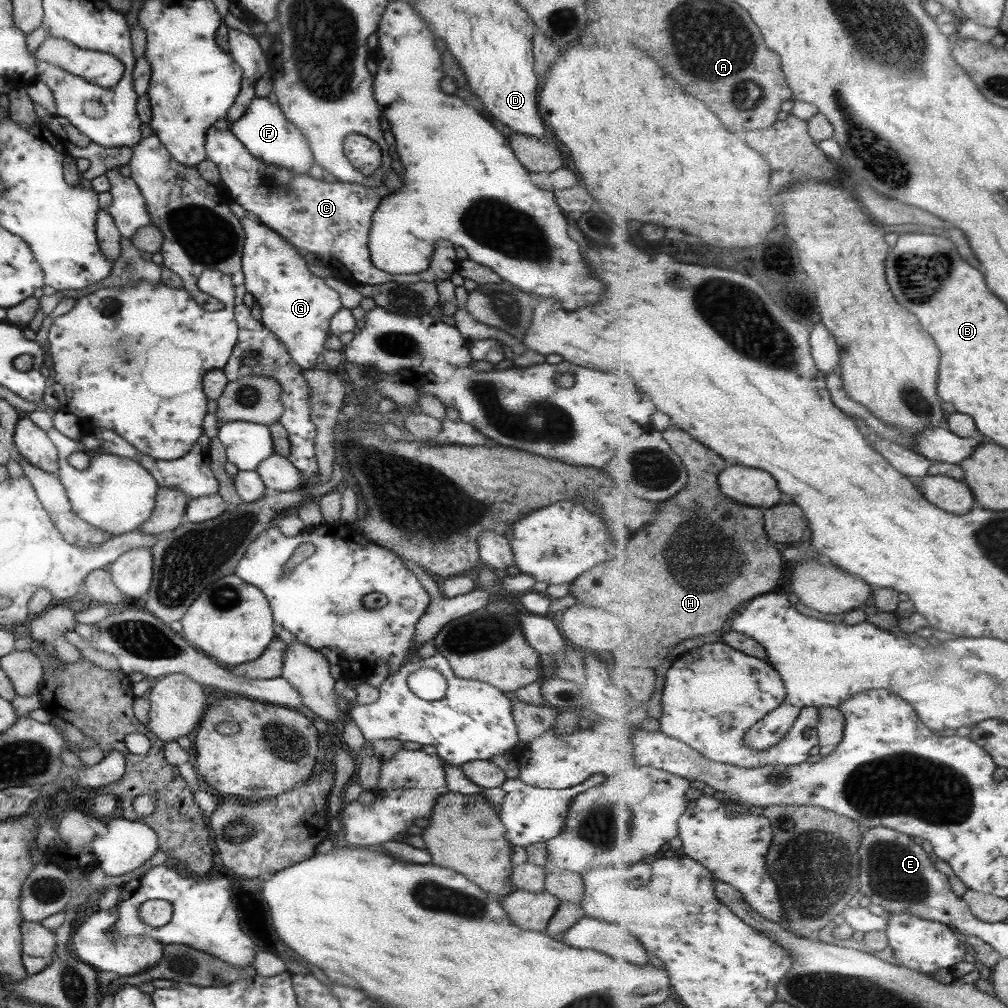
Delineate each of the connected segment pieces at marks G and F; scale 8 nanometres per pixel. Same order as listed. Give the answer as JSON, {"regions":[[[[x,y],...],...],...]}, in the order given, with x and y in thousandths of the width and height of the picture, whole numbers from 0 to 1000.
{"regions":[[[[243,214],[240,220],[240,227],[241,227],[241,247],[240,247],[240,253],[238,256],[239,259],[239,270],[242,274],[242,285],[244,290],[249,292],[251,298],[253,299],[253,302],[255,302],[255,305],[258,307],[258,320],[269,330],[272,331],[280,340],[281,343],[285,347],[285,351],[289,354],[289,357],[297,363],[299,366],[311,366],[311,363],[313,363],[313,357],[316,355],[316,353],[319,352],[319,348],[321,347],[320,341],[322,341],[322,337],[324,337],[324,334],[327,333],[327,325],[326,325],[326,318],[328,318],[328,314],[334,311],[334,309],[338,308],[337,304],[337,295],[332,290],[332,288],[324,285],[322,281],[320,281],[320,277],[316,276],[313,273],[311,273],[306,267],[305,261],[303,261],[303,258],[299,253],[295,251],[293,246],[289,244],[289,242],[285,241],[283,237],[279,236],[279,234],[275,233],[271,228],[268,226],[265,226],[263,223],[259,222],[256,218],[253,216],[250,216],[249,214]]],[[[265,96],[250,97],[242,112],[226,125],[226,129],[241,143],[246,149],[246,152],[255,159],[278,165],[281,169],[287,169],[289,173],[306,173],[307,165],[309,165],[311,159],[309,150],[306,148],[305,140],[297,129],[294,128],[294,125],[291,125],[288,121],[285,121],[284,117],[281,117],[276,104],[269,102]]]]}

